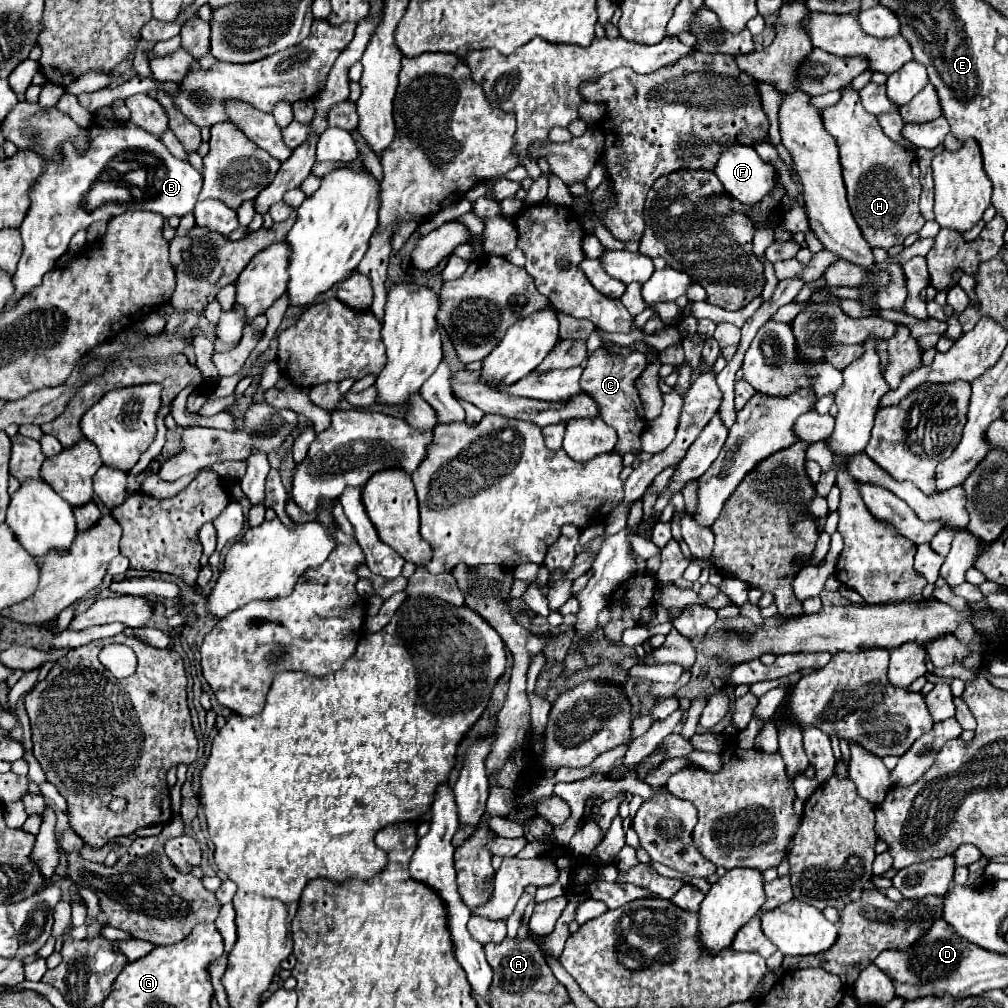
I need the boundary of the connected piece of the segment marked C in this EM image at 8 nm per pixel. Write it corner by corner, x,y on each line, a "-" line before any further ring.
599,348
591,354
589,364
581,376
581,390
597,402
599,416
617,430
619,440
617,440
615,452
619,456
625,456
627,452
631,452
635,456
641,454
641,434
643,434
647,422
645,422
645,414
643,414
643,404
639,400
639,394
635,388
635,380
645,370
645,366
647,366
647,360
641,352
633,352
627,358
617,360
609,352
605,352
605,348

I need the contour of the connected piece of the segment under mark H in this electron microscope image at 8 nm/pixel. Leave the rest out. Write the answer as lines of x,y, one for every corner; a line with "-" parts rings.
845,88
841,100
835,106
823,108
821,116
825,130
837,140
847,200
865,240
871,248
879,246
885,250
903,244
909,234
919,232
925,224
925,218
919,214
921,182
915,152
883,134
877,118
861,106
859,92
853,88

